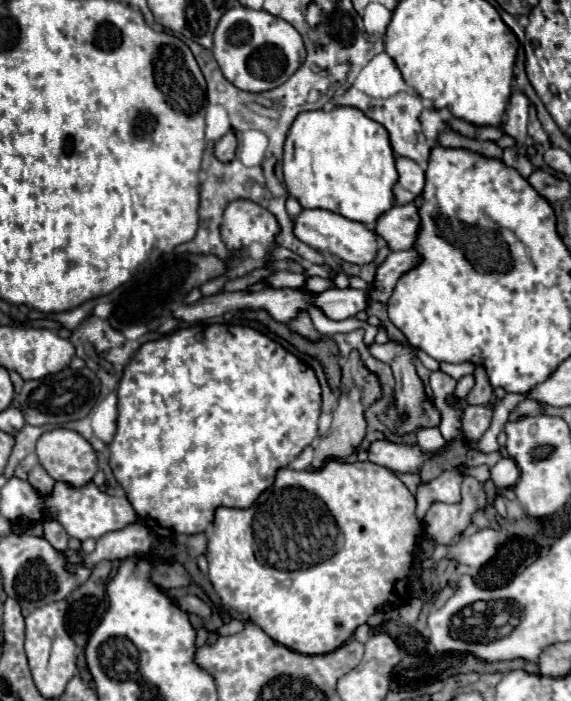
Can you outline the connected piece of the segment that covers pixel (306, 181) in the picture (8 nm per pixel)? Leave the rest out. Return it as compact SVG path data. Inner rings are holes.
M334 107L332 111L302 111L286 137L284 157L282 157L284 181L288 195L298 199L304 209L328 209L344 215L346 219L372 225L384 211L388 211L396 201L392 199L392 185L398 179L398 171L394 167L394 153L388 143L388 133L380 123L366 117L356 107ZM288 143L294 143L294 157L288 163Z

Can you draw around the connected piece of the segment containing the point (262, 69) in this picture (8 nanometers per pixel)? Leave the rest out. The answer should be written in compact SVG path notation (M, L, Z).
M234 7L226 11L214 31L214 59L224 77L242 91L262 93L286 83L306 61L306 47L300 33L284 19L268 11Z

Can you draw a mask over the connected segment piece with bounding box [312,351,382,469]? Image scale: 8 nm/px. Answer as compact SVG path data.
M352 351L342 367L342 383L340 383L340 397L338 397L338 407L334 411L332 425L326 435L322 435L314 447L314 469L320 469L326 459L346 459L356 451L360 441L366 435L366 409L376 403L382 397L382 385L376 373L372 373L358 351Z

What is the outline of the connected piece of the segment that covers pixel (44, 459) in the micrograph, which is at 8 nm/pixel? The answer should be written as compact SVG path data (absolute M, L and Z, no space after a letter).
M70 429L46 431L36 443L36 455L40 459L40 465L48 471L48 475L54 481L68 483L74 489L80 489L80 487L88 485L98 471L98 457L96 457L94 447L80 433L70 431Z

